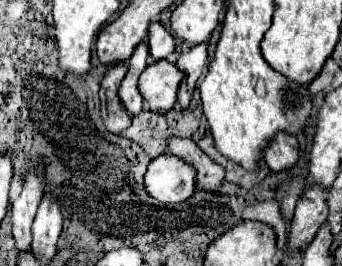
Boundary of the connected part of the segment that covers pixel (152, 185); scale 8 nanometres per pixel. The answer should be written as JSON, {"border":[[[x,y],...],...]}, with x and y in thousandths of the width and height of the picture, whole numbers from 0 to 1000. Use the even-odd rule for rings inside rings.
{"border":[[[471,579],[436,609],[418,692],[430,729],[477,767],[541,759],[570,714],[570,639],[529,594]]]}

